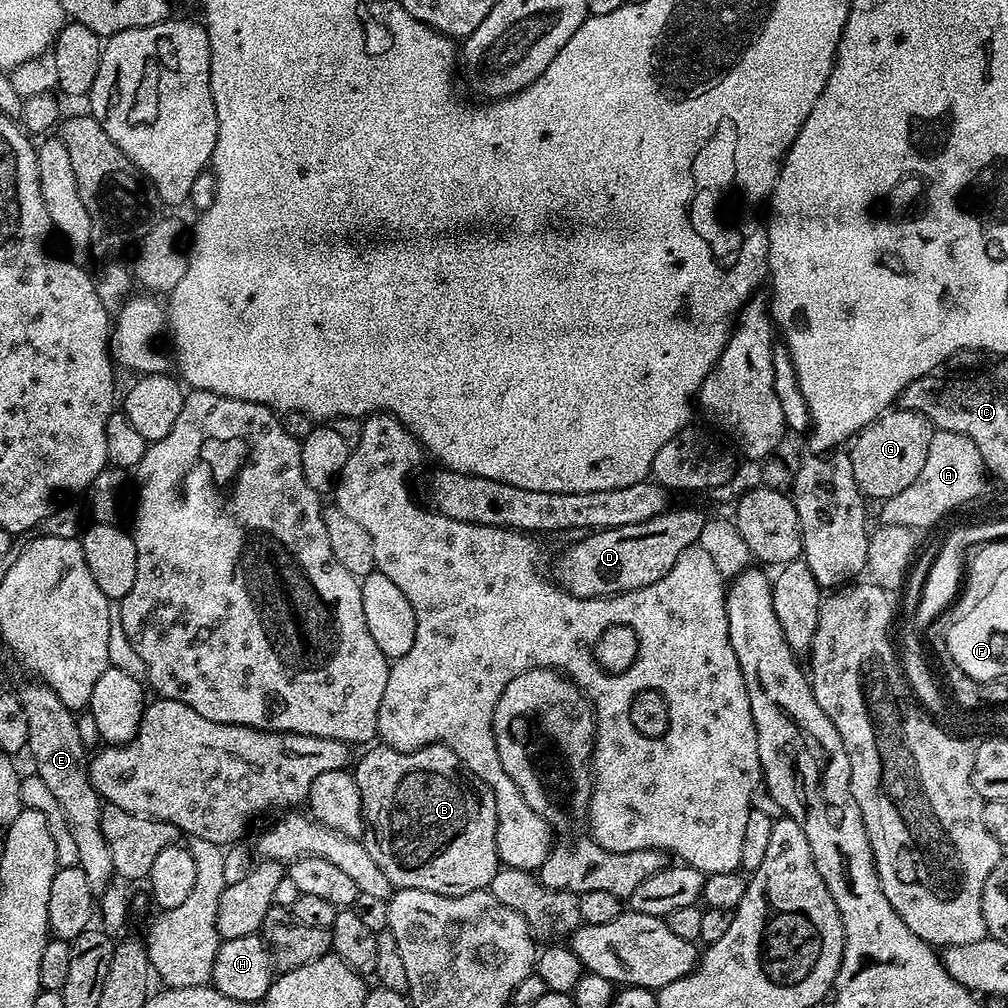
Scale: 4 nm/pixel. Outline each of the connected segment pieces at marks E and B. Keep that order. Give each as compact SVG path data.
M43 682L35 683L26 685L18 692L27 716L27 751L32 752L35 775L54 795L66 818L67 829L78 847L77 867L89 879L93 893L98 894L107 889L108 880L115 875L110 848L101 830L104 804L89 778L88 751L82 746L75 713Z
M431 744L413 752L379 747L369 747L369 752L357 762L356 768L354 764L370 858L374 858L382 874L390 878L393 889L430 890L443 896L485 891L502 866L496 849L496 799L490 786L476 777L460 761L456 751L445 744Z

